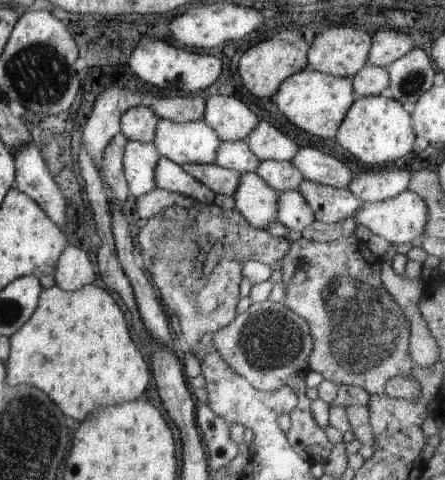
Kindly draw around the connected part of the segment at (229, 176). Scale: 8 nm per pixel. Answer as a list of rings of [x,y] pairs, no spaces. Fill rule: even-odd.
[[[181,164],[181,168],[209,187],[215,194],[232,196],[239,186],[241,173],[233,169],[220,167],[218,164]]]

